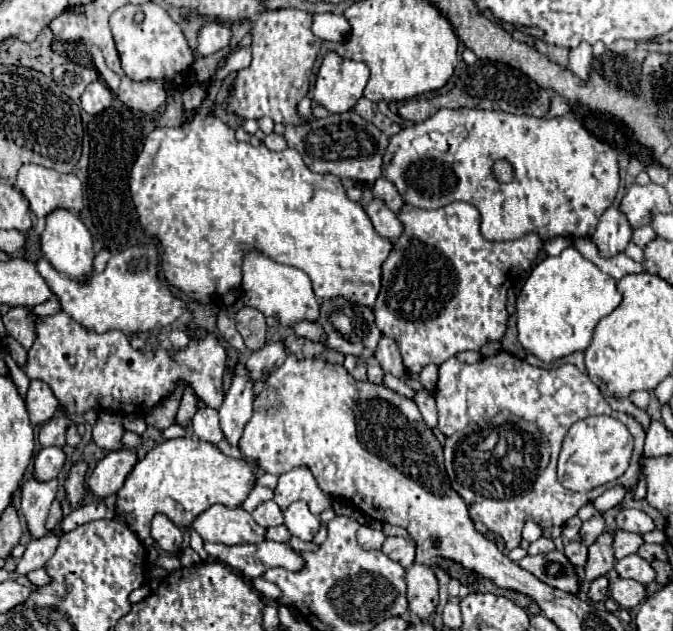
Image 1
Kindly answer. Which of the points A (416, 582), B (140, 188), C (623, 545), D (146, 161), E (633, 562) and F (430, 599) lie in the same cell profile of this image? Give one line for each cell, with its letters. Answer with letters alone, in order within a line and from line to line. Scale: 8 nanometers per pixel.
A F
B D
C
E

